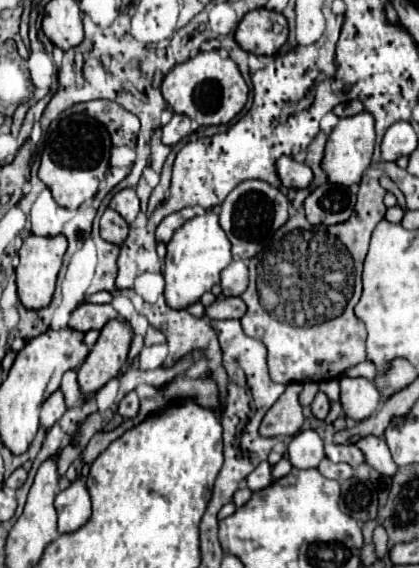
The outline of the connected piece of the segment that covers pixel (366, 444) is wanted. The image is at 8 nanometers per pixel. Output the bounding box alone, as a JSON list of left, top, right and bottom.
[357,437,397,477]

